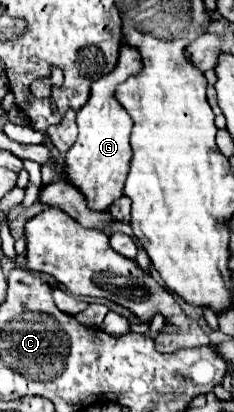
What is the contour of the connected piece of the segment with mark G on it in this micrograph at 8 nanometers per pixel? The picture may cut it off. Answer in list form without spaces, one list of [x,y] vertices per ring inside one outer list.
[[[123,44],[113,72],[93,82],[87,104],[77,112],[79,138],[67,152],[65,174],[67,180],[85,194],[91,210],[105,210],[123,194],[123,182],[131,162],[131,116],[125,112],[125,108],[121,108],[119,100],[115,98],[115,90],[117,84],[123,84],[129,76],[137,76],[137,72],[141,72],[141,58],[137,52],[133,52],[133,48],[125,48]]]

